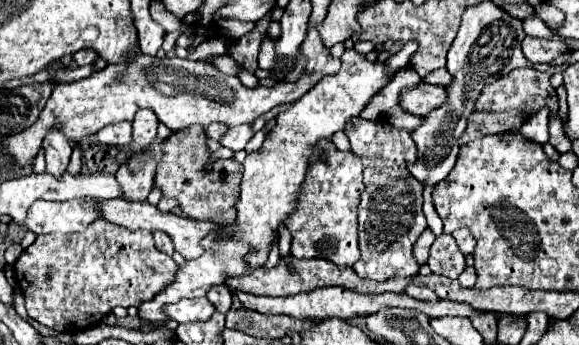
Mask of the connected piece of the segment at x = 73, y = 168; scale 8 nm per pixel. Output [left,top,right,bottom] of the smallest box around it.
[67,142,82,175]

